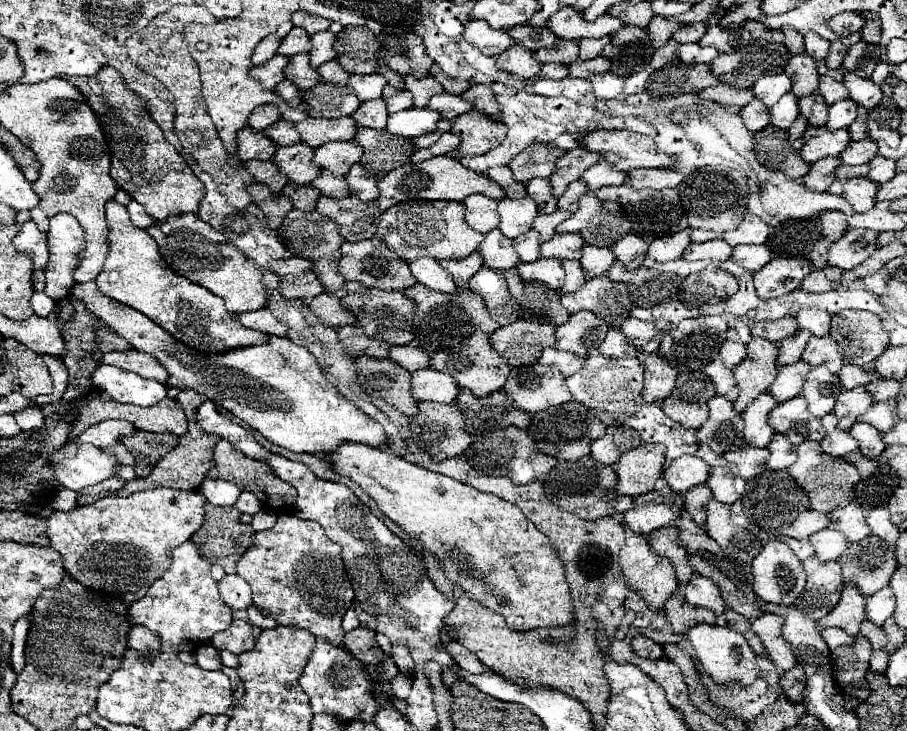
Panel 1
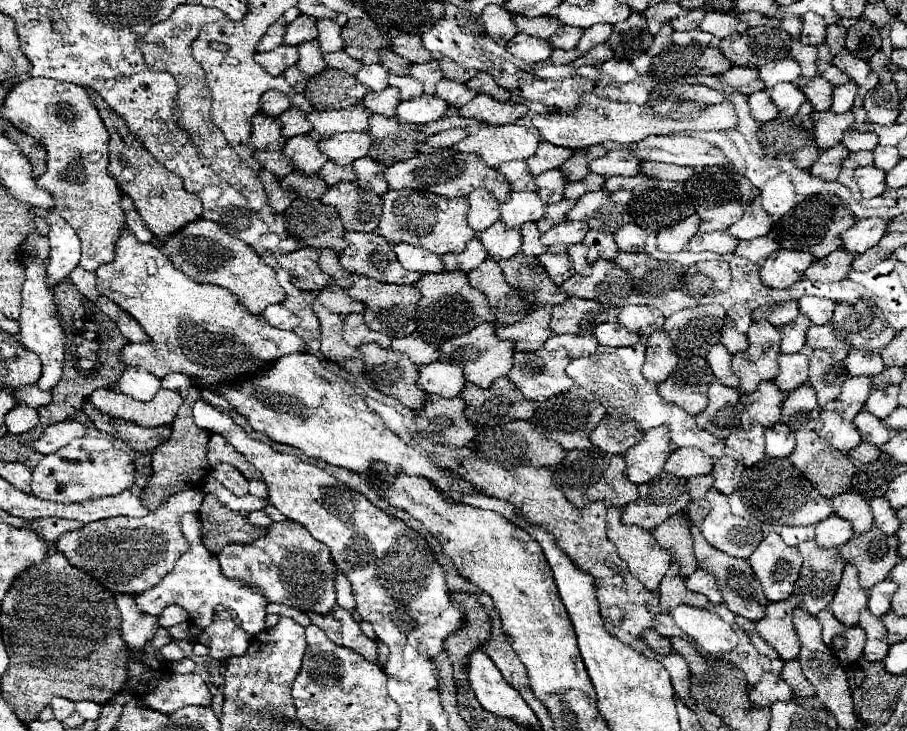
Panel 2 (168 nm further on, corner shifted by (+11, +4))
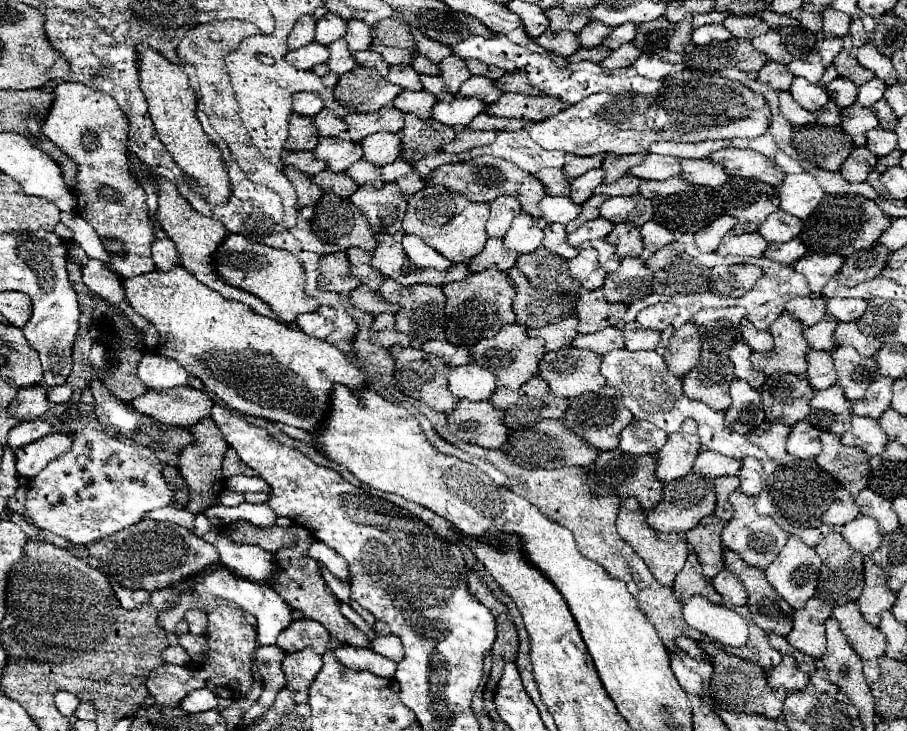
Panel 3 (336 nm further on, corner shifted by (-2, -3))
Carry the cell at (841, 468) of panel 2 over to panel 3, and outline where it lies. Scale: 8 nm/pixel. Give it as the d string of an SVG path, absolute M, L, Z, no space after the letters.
M822 432L820 442L824 450L816 458L818 466L830 472L852 496L858 496L858 492L868 484L868 454L856 446L842 444L840 436L830 432Z

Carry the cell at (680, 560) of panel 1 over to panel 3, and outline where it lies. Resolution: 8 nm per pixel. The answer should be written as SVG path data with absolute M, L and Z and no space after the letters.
M716 514L706 516L696 528L686 532L686 540L692 548L696 548L704 576L714 578L724 568L724 552L720 532L726 522L720 522Z

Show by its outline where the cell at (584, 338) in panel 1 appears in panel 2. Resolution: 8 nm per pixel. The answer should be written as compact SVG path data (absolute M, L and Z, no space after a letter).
M569 297L563 305L553 309L551 329L555 335L575 333L575 335L593 335L599 323L607 321L605 309L597 301Z

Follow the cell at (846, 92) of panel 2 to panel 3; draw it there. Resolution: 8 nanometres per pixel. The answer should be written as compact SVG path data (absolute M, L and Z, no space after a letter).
M872 78L870 82L862 84L860 86L860 94L858 94L858 102L864 104L864 106L872 106L874 102L878 102L886 92L886 84L884 80L878 80L878 78Z

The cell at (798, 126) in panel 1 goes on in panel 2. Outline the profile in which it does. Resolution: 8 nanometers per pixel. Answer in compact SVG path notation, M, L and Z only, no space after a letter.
M805 101L805 103L801 105L801 109L797 111L797 115L793 115L793 121L795 121L795 124L800 124L799 126L804 129L811 130L813 127L811 113L813 113L813 109L811 109L811 105Z

